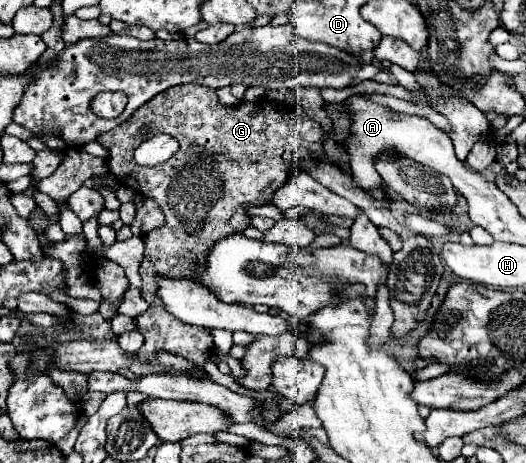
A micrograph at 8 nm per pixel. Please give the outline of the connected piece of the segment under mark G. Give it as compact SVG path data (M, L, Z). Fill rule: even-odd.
M189 83L189 85L171 87L165 93L159 93L147 105L137 109L127 123L111 129L109 133L103 133L97 139L105 149L109 149L107 165L111 169L111 173L123 185L131 187L133 191L155 199L161 205L165 219L167 219L165 227L143 235L145 257L139 267L139 273L143 279L141 297L149 303L149 309L135 319L141 335L145 337L145 345L139 351L141 359L145 359L145 361L155 359L155 355L159 351L167 351L167 353L185 357L195 367L203 367L211 359L211 353L213 353L211 331L187 325L187 323L179 321L175 315L167 313L163 301L159 301L159 295L157 295L159 287L155 285L155 277L181 277L181 279L187 277L187 279L195 281L195 273L191 273L191 265L203 265L203 257L207 257L207 249L211 249L211 245L215 241L229 237L231 233L243 233L251 225L251 217L247 215L247 209L271 203L275 189L279 189L287 183L287 177L291 177L291 169L297 169L299 157L317 155L319 161L333 163L333 159L329 155L325 155L325 151L323 151L321 137L323 137L323 133L321 133L319 123L315 119L311 119L299 105L281 107L279 103L263 97L257 103L245 101L241 105L225 107L219 103L213 89ZM143 125L149 125L147 137L153 137L157 133L167 133L167 135L175 137L179 141L177 155L163 165L155 165L155 167L137 165L133 159L133 151L145 141L145 135L141 133Z

